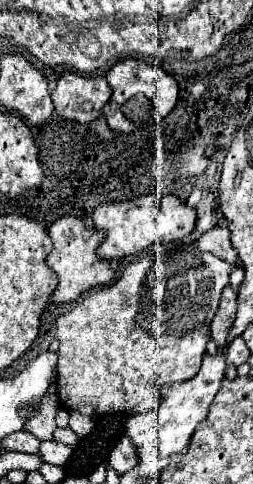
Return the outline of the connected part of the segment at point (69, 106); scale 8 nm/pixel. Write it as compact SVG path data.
M64 73L52 91L52 103L60 117L78 121L82 125L92 123L102 107L110 99L110 87L104 77L84 77L76 73Z

